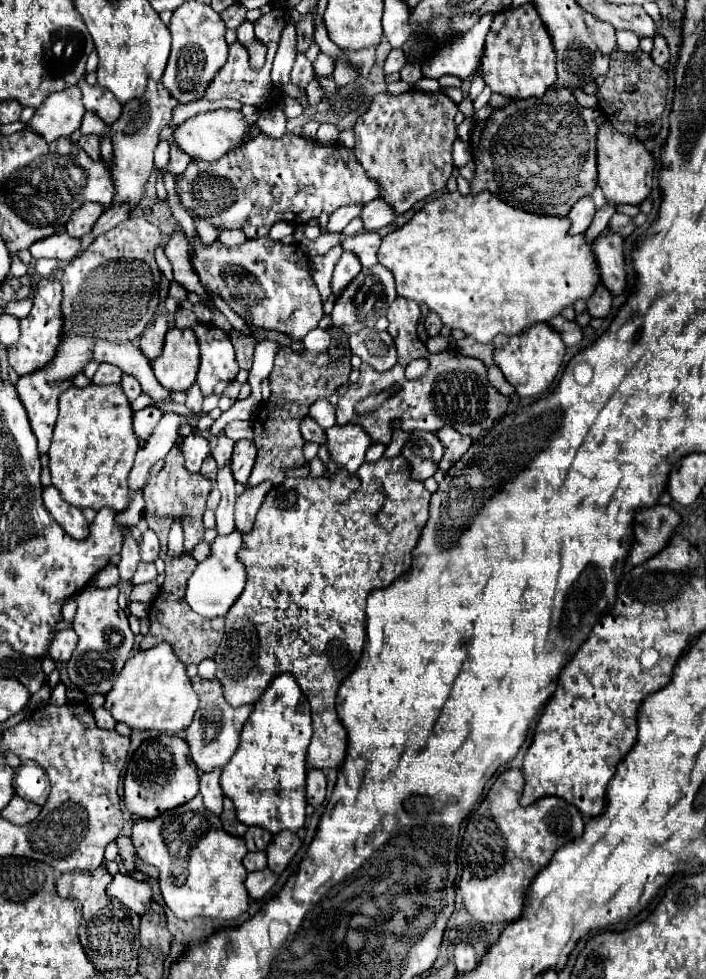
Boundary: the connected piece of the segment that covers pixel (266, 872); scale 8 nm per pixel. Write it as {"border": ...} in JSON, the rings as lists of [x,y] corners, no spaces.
{"border":[[[270,868],[258,870],[258,872],[250,872],[246,878],[246,890],[254,900],[260,900],[274,884],[276,884],[276,874]]]}

